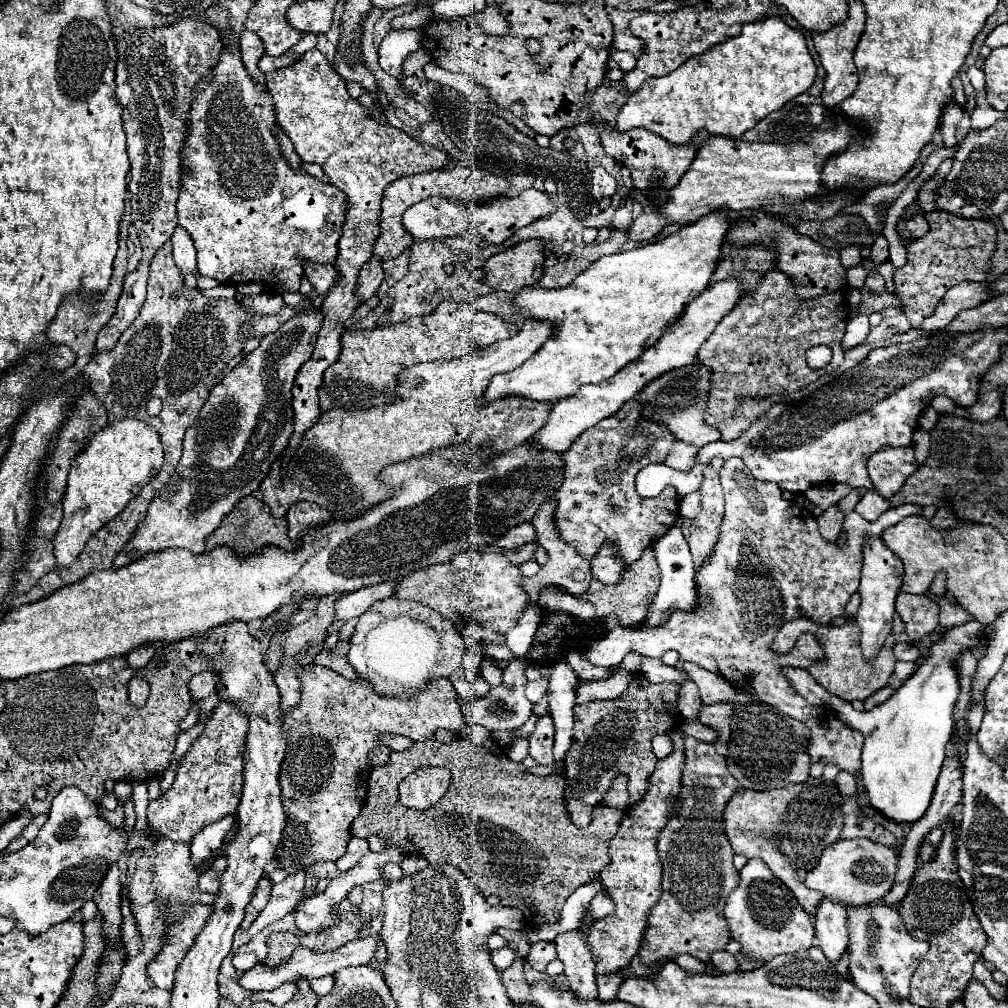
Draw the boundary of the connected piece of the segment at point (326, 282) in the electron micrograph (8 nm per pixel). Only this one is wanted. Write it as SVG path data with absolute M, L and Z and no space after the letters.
M306 260L303 262L303 268L306 278L312 282L314 290L316 290L320 296L326 296L328 290L330 290L332 286L336 286L336 282L338 282L338 268L332 266L332 264L318 266L318 264Z

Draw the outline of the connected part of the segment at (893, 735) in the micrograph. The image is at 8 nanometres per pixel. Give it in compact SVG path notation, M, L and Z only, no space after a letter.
M968 622L968 624L960 624L960 626L952 626L944 632L940 632L938 640L934 640L930 644L930 652L926 656L922 656L916 672L880 706L872 708L872 710L854 710L852 704L840 696L832 696L832 692L828 692L826 688L822 688L808 670L804 668L794 668L794 666L786 666L784 668L784 676L786 680L792 684L792 688L796 690L796 694L804 696L804 700L812 706L828 706L836 712L838 720L842 724L846 724L848 728L854 728L858 732L864 734L864 748L862 748L862 778L864 778L864 786L870 798L870 804L882 812L884 816L896 820L896 822L916 822L918 818L924 816L926 808L930 806L932 800L932 792L946 756L946 744L954 734L954 708L958 702L958 694L960 694L960 672L958 672L958 660L960 656L970 650L974 644L978 644L978 640L984 634L984 626L980 622Z

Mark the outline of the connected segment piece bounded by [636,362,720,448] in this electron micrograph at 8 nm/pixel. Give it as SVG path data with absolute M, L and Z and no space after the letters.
M692 362L688 366L670 370L668 374L662 374L658 380L652 380L648 386L644 386L636 394L636 398L644 400L644 408L648 408L648 404L656 404L656 392L660 392L660 388L664 388L664 384L676 384L676 400L680 400L680 404L684 404L684 408L680 408L680 412L660 412L660 420L664 420L664 426L674 436L680 436L680 442L694 446L694 448L702 448L710 442L720 440L720 430L714 430L712 426L708 426L706 418L704 418L708 396L710 396L710 386L712 386L712 368L704 366L702 362Z

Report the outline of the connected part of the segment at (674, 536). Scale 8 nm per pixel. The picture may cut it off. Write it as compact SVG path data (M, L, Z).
M672 526L668 534L664 534L656 544L652 544L652 552L656 556L656 562L660 566L660 572L662 572L662 582L660 582L660 588L658 588L658 594L654 596L654 600L650 602L648 610L646 610L646 616L642 618L640 626L634 626L634 628L644 628L644 626L660 626L662 620L672 614L672 612L696 612L698 608L698 586L696 586L696 568L694 568L694 560L692 560L692 554L690 554L690 548L688 548L688 542L682 534L682 530L678 526Z

